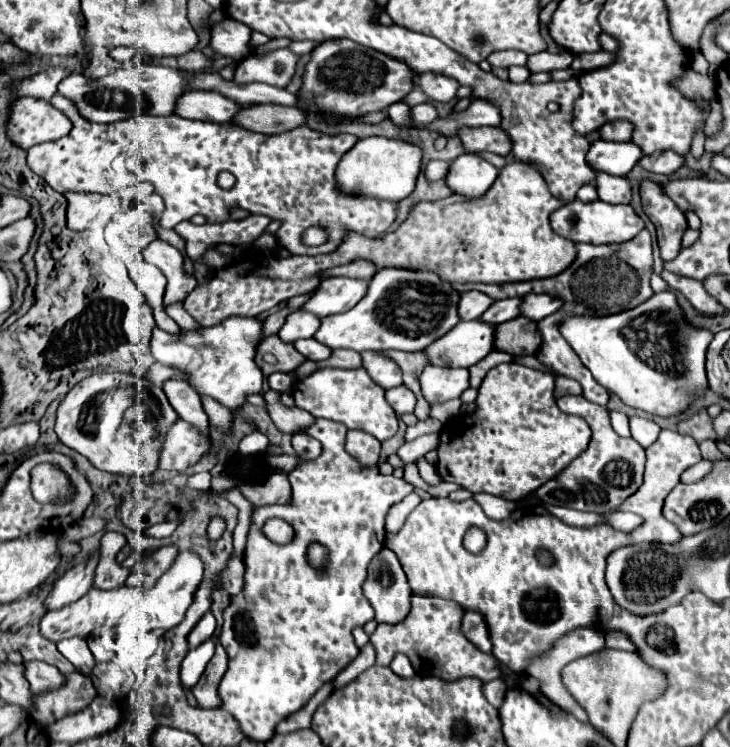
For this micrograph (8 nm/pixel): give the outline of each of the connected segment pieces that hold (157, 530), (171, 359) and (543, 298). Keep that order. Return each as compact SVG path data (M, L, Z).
M163 522L163 524L151 526L143 536L147 536L147 538L169 538L175 528L177 528L177 522Z
M231 316L217 326L201 328L197 332L181 334L175 338L159 328L153 328L151 352L157 362L187 372L189 382L201 396L211 396L223 406L237 410L245 402L247 394L259 394L263 386L263 374L255 364L255 344L263 338L261 320L247 316Z
M527 294L521 304L521 314L539 322L545 316L551 316L561 308L561 298L547 296L547 294Z

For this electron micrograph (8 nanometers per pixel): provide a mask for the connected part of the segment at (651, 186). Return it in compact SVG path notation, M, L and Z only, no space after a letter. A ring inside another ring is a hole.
M653 180L641 182L641 202L645 204L643 212L657 226L657 240L661 248L663 262L673 260L681 252L683 232L689 228L685 212L677 208L677 204L665 196L661 184Z

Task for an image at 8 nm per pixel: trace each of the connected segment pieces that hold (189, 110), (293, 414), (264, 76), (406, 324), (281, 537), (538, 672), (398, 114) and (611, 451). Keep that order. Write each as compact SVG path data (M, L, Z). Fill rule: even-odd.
M191 90L177 102L177 116L205 122L233 122L235 114L245 106L229 100L217 90Z
M269 390L265 394L265 402L267 402L267 410L269 410L269 416L273 418L275 426L281 430L281 432L287 432L287 434L295 434L295 432L301 432L303 428L307 428L307 424L311 424L313 416L311 414L305 414L301 408L293 406L285 406L279 398L277 392Z
M289 48L273 50L273 52L267 52L267 54L249 54L245 60L241 60L235 66L233 82L237 82L237 84L265 82L265 84L271 84L271 86L285 88L295 74L297 60L299 60L299 56L293 54ZM277 64L283 64L281 74L275 72Z
M381 268L369 282L367 296L349 312L321 318L321 328L315 340L329 348L349 348L355 352L365 350L425 350L433 340L449 332L457 322L459 292L427 268Z
M273 518L268 520L262 528L267 538L277 544L287 544L294 536L293 528L284 520Z
M579 628L579 630L573 630L573 632L562 636L555 642L553 648L541 654L541 656L537 656L531 663L533 666L529 666L527 672L539 682L539 692L541 692L541 694L545 694L545 696L547 696L551 702L555 702L561 710L573 714L579 722L587 722L585 710L575 702L575 698L573 698L573 696L567 692L567 688L563 686L563 682L561 682L561 670L563 670L563 666L569 664L569 662L577 660L577 658L581 658L581 656L587 656L587 654L591 654L591 652L597 652L597 650L601 650L601 648L605 648L605 646L609 646L609 648L619 648L619 650L635 650L635 646L633 646L627 638L623 638L623 634L613 634L613 636L609 636L609 638L607 638L607 644L605 644L603 634L601 634L599 630L595 630L595 628Z
M405 102L393 104L393 106L389 108L389 118L391 118L393 124L405 128L405 124L407 124L407 120L409 120L409 106L407 106Z
M559 396L557 406L565 414L575 414L587 420L587 424L593 430L591 442L587 450L575 458L555 480L549 480L543 484L535 496L543 504L553 504L553 506L567 506L573 510L583 510L583 512L597 512L597 514L607 514L619 508L625 498L629 498L637 488L643 484L643 470L645 470L645 450L633 440L633 438L621 438L615 434L609 422L609 410L601 408L583 396Z

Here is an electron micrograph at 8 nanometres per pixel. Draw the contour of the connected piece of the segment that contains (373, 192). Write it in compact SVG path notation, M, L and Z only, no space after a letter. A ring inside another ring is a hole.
M369 136L355 144L337 166L337 182L349 194L365 194L383 200L403 200L407 198L417 182L421 172L421 148L405 140L391 140L383 136Z

